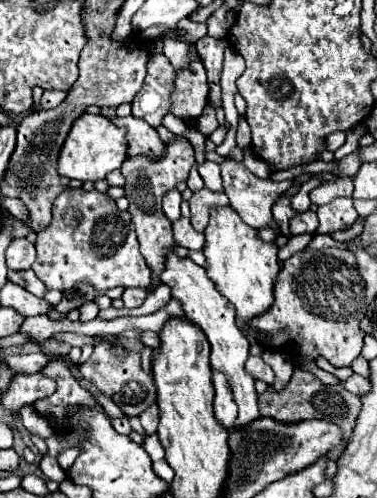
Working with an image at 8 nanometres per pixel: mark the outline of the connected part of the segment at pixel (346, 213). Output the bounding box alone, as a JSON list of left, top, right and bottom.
[317,199,359,233]

